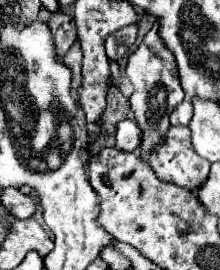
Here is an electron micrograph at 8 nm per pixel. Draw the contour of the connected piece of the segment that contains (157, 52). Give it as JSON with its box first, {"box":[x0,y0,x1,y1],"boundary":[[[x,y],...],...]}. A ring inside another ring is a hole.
{"box":[126,25,184,161],"boundary":[[[156,25],[146,33],[144,41],[140,47],[128,57],[126,65],[126,75],[134,87],[130,95],[130,109],[132,109],[132,119],[142,131],[142,143],[140,143],[140,157],[142,161],[148,161],[152,151],[164,143],[164,135],[170,129],[170,115],[172,111],[184,101],[184,89],[180,85],[180,77],[176,73],[176,61],[172,53],[164,47],[164,43],[158,37]]]}

